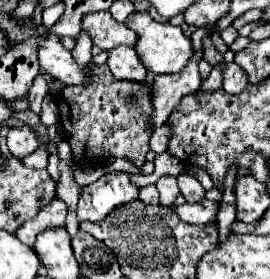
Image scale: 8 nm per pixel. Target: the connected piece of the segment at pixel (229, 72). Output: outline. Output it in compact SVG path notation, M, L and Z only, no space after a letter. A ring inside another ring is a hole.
M229 63L229 65L223 69L223 91L229 93L229 95L237 95L237 93L241 93L245 87L247 87L245 73L241 73L241 69L237 69L237 65Z

